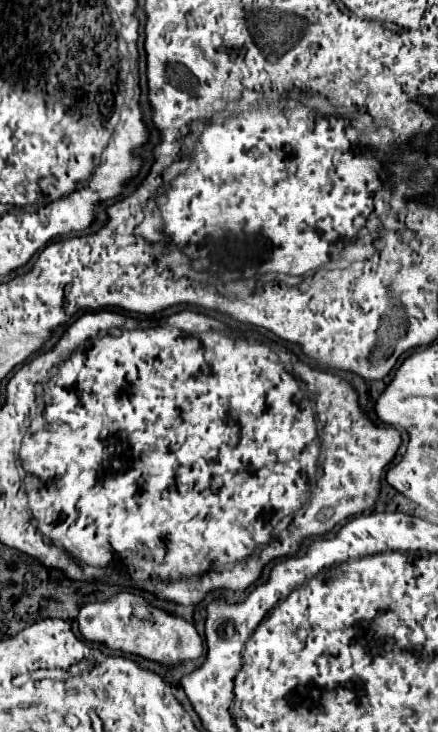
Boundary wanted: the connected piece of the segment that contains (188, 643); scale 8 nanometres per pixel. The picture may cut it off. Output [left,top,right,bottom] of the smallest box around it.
[79,591,203,665]

